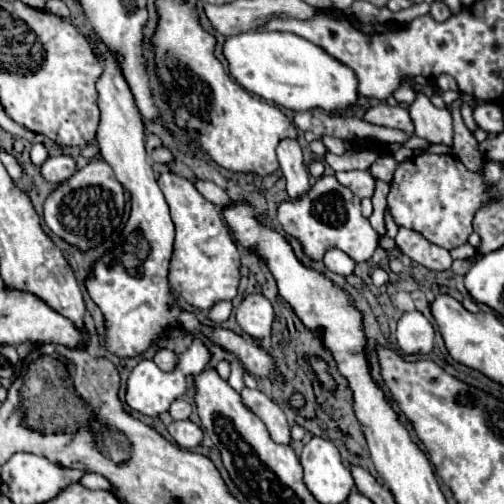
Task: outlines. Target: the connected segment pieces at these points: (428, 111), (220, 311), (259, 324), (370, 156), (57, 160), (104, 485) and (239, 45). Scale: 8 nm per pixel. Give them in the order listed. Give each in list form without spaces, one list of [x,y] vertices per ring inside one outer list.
[[[422,91],[416,93],[414,103],[408,107],[416,135],[428,139],[430,143],[452,145],[452,115],[448,109],[438,109],[432,105],[430,97]]]
[[[220,301],[210,309],[208,319],[214,324],[220,325],[229,318],[231,310],[231,301]]]
[[[258,293],[246,295],[236,311],[236,321],[246,335],[254,339],[268,337],[272,321],[274,321],[274,311],[270,301]]]
[[[354,151],[354,153],[344,153],[344,155],[334,155],[334,153],[326,153],[324,161],[334,169],[334,171],[350,171],[350,169],[368,169],[376,159],[380,157],[380,153],[376,151]]]
[[[58,155],[58,157],[48,157],[48,161],[44,161],[44,165],[40,167],[42,177],[52,183],[52,185],[60,185],[64,183],[68,177],[72,177],[74,173],[74,159],[68,155]]]
[[[86,473],[86,475],[80,479],[80,483],[82,483],[84,487],[88,487],[88,489],[106,489],[106,491],[112,491],[112,493],[114,493],[112,483],[110,483],[106,477],[98,475],[98,473]]]
[[[248,31],[248,33],[240,33],[234,35],[230,39],[226,39],[222,53],[230,65],[230,75],[250,93],[272,101],[276,105],[282,105],[286,109],[292,111],[306,111],[306,109],[324,109],[328,113],[334,111],[344,111],[348,105],[356,103],[358,93],[358,81],[352,69],[348,69],[346,65],[338,63],[336,59],[332,59],[326,51],[322,51],[320,47],[312,45],[310,41],[294,35],[294,33],[276,33],[276,31]]]

